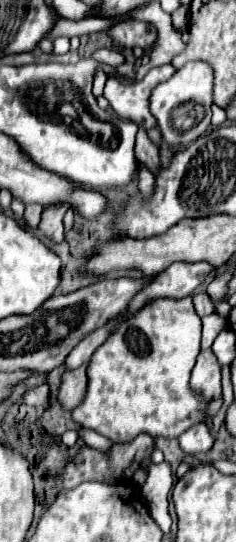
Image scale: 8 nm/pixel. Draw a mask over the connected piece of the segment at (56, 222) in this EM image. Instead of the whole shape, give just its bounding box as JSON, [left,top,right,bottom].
[40,206,68,242]

